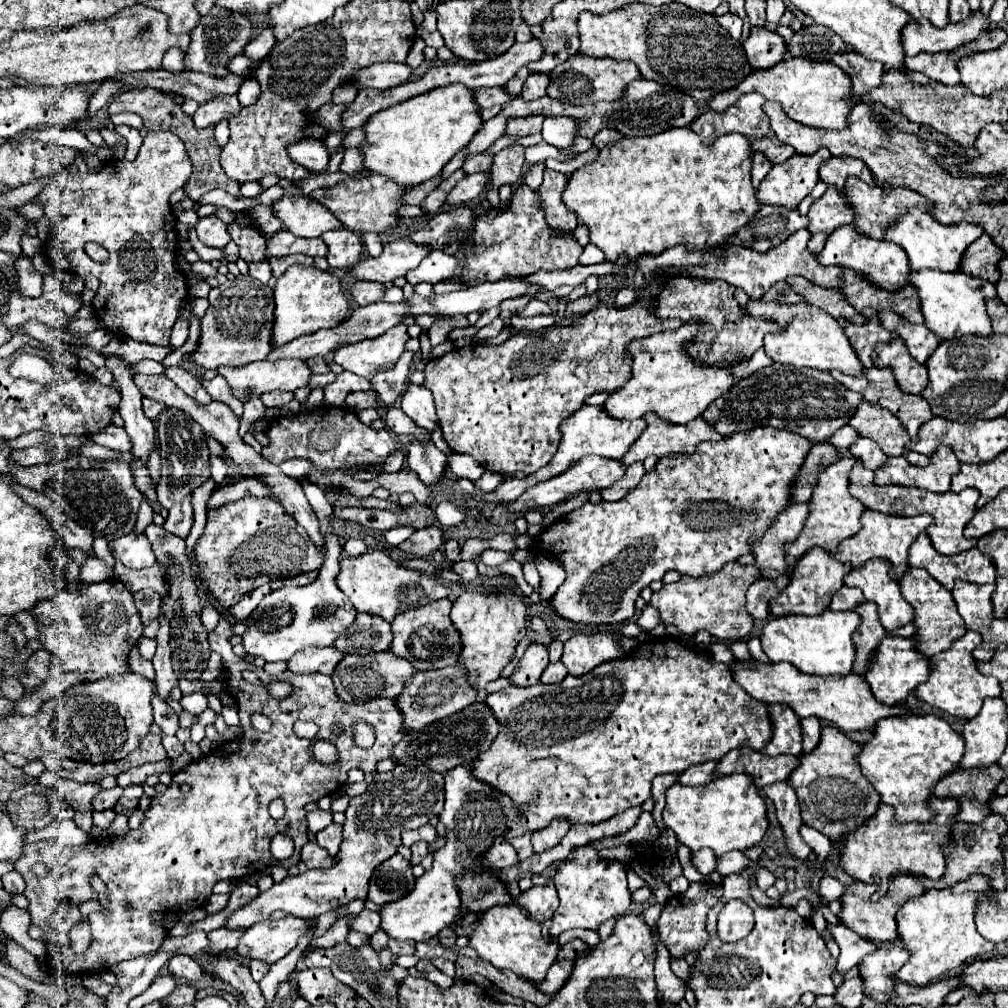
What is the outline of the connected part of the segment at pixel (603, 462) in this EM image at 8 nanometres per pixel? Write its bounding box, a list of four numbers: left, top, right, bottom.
[508,457,624,513]

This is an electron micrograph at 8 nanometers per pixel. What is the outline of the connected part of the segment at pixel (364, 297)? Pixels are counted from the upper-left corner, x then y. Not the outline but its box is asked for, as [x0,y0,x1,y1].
[348,281,384,305]

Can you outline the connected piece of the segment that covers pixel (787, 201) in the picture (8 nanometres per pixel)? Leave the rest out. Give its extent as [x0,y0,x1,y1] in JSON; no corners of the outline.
[758,149,828,209]

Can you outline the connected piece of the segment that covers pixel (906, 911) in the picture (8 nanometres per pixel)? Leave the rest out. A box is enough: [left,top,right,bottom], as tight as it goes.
[896,875,996,985]

